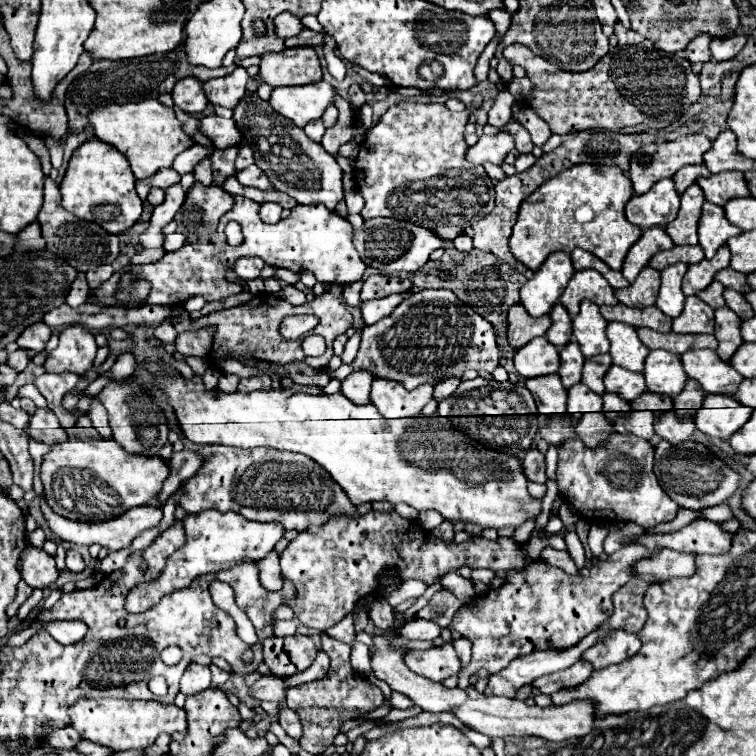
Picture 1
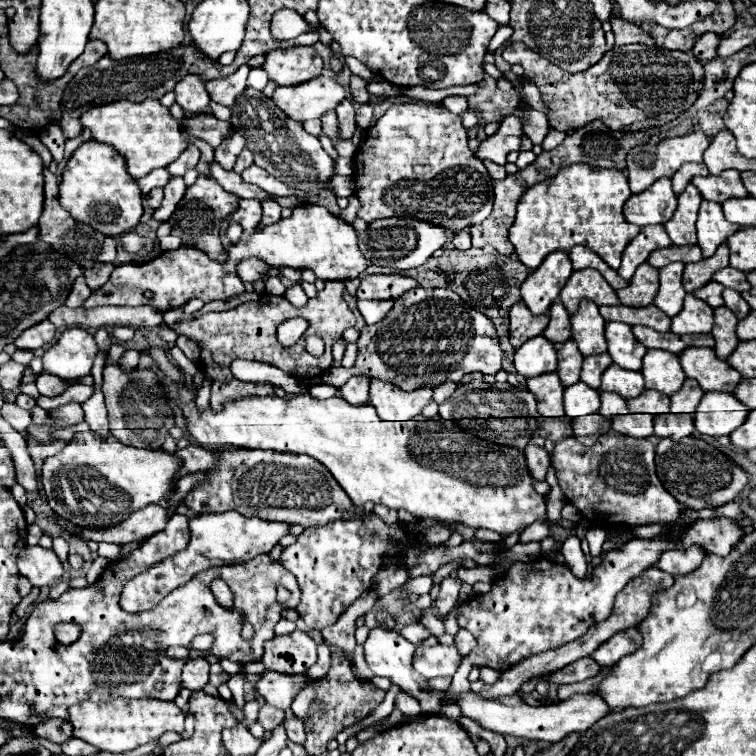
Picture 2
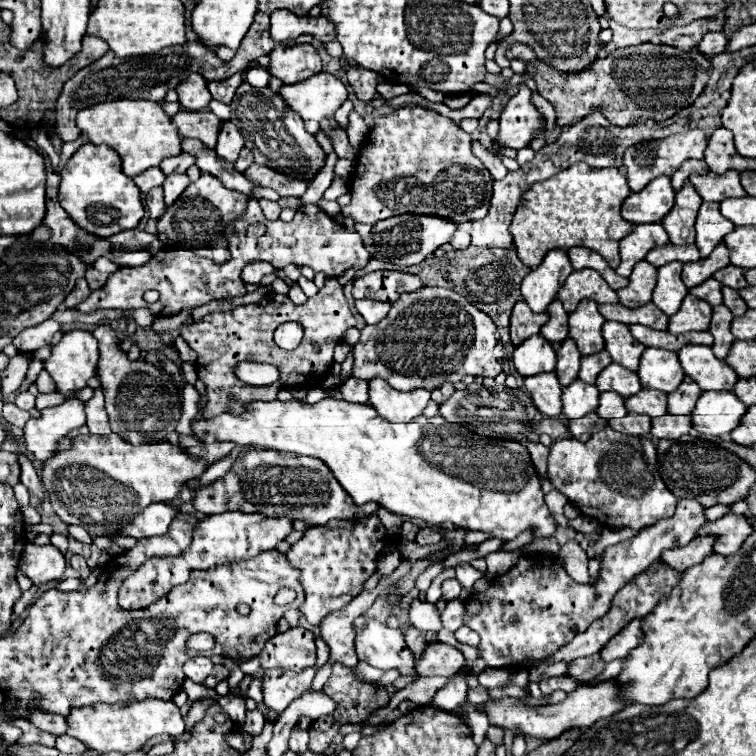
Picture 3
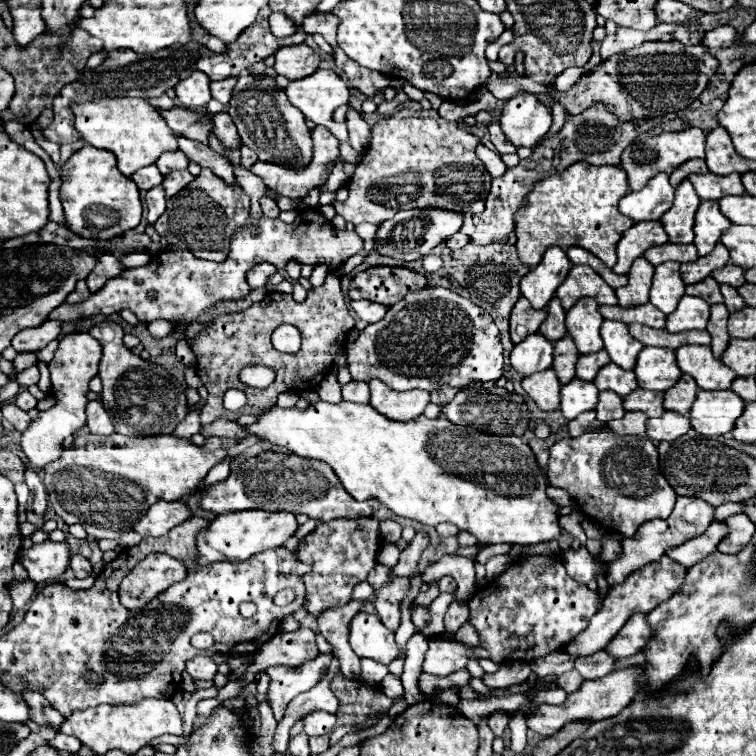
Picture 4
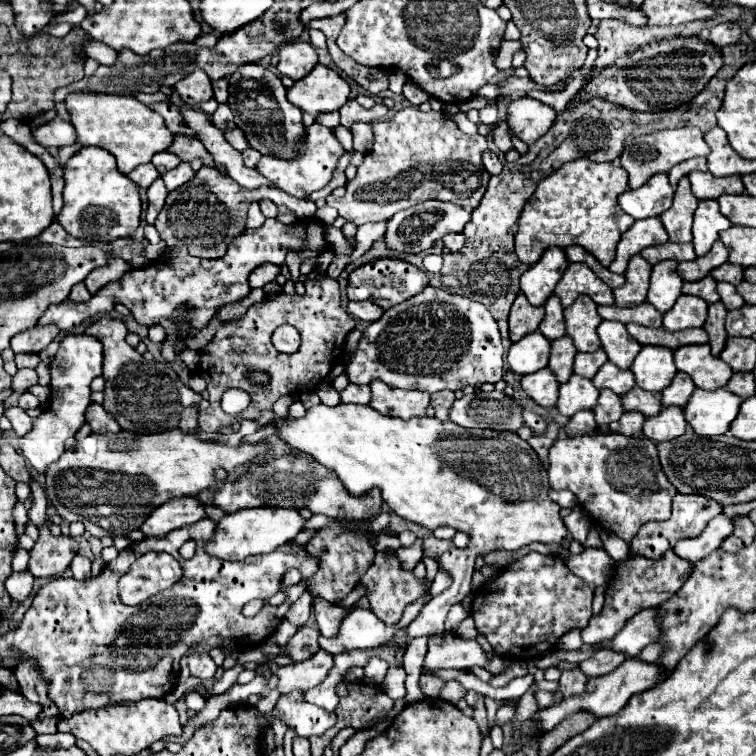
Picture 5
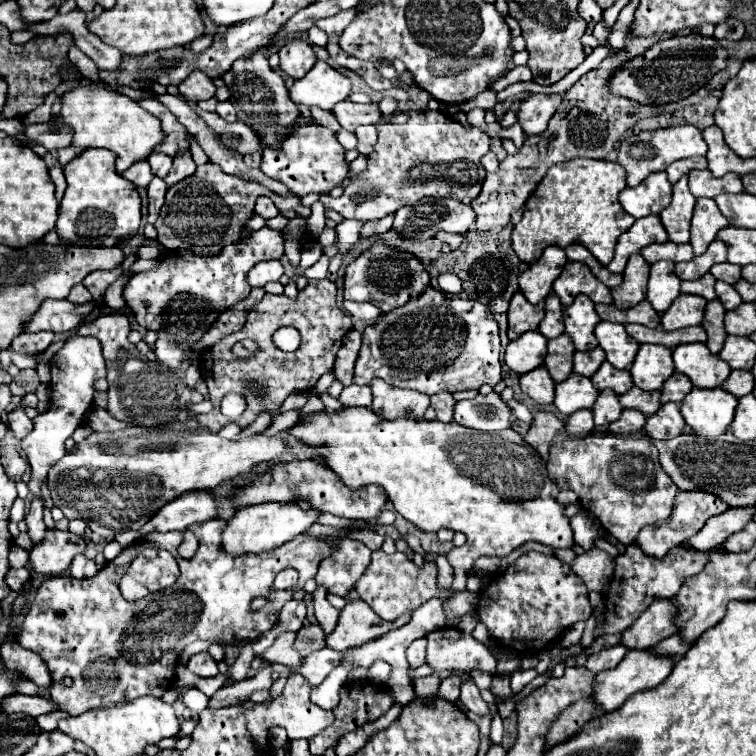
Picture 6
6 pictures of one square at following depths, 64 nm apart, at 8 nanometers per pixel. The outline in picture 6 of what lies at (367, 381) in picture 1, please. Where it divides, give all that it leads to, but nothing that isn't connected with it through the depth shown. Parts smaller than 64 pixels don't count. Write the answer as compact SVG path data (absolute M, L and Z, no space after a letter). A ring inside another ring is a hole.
M350 384L342 390L340 398L344 408L350 408L350 406L362 406L362 408L370 408L372 404L372 390L370 386L356 386L356 384Z

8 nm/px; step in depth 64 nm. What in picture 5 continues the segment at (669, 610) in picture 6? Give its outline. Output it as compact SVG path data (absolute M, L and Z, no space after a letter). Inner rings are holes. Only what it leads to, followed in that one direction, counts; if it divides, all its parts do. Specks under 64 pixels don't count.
M648 608L636 614L612 640L612 648L618 652L626 652L628 656L638 656L642 648L652 642L658 642L662 636L662 628L658 618L658 608Z

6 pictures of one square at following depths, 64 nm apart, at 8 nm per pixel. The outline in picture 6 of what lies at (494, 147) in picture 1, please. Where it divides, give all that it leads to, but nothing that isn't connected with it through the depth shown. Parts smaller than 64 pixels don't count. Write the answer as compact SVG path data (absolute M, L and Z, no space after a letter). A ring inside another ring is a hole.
M532 94L522 102L518 110L518 122L522 124L528 136L544 132L548 120L554 116L560 104L562 104L562 94Z

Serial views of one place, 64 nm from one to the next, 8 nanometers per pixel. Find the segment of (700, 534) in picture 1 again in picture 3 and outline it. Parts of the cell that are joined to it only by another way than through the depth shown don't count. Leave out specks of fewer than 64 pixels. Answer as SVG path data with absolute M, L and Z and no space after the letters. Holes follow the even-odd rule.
M726 514L716 522L708 522L708 528L704 528L704 534L718 534L718 540L714 544L714 552L722 556L736 554L744 540L752 534L752 524L742 514Z

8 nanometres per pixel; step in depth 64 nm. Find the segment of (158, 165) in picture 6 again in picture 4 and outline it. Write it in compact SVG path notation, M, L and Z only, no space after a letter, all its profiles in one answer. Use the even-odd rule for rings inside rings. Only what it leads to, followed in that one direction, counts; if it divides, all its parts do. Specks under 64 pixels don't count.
M176 150L176 152L164 152L158 160L156 160L156 166L162 174L168 174L172 170L180 170L180 168L186 168L188 166L188 158Z

